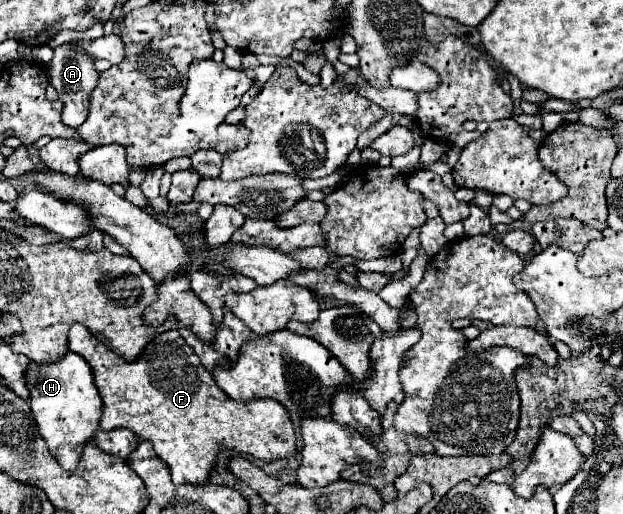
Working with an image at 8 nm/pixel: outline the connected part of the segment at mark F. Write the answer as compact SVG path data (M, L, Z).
M74 324L70 328L68 340L70 340L70 350L82 356L94 372L94 382L104 400L100 428L106 432L114 428L128 428L140 440L150 440L154 444L156 454L170 466L174 484L196 484L196 486L206 484L210 480L210 472L216 466L218 452L222 450L236 450L240 454L250 454L266 462L274 462L280 458L294 458L296 432L288 410L280 402L270 398L252 400L248 404L228 398L226 392L222 392L214 384L212 372L208 372L200 364L200 358L184 342L178 330L160 334L158 342L150 342L144 354L136 362L124 362L122 358L118 358L112 350L104 348L104 344L100 344L82 324Z

